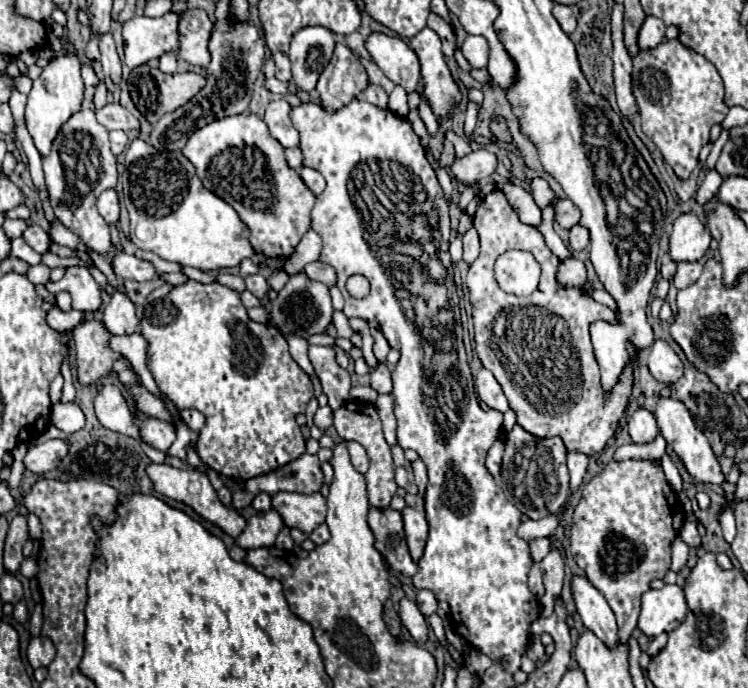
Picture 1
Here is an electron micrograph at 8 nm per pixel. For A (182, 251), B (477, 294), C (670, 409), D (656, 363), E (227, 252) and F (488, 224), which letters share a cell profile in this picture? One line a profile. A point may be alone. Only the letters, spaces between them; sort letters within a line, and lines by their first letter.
A E
B F
C
D

